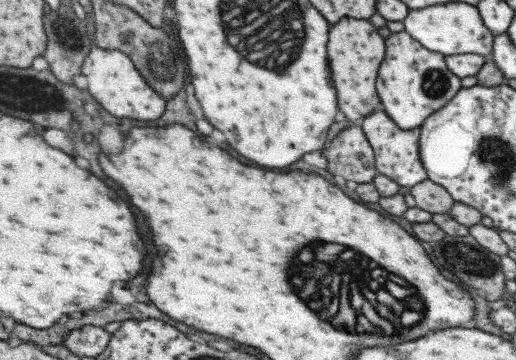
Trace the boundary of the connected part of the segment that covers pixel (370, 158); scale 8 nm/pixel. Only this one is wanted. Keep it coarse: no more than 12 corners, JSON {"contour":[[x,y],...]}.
{"contour":[[352,123],[323,149],[327,176],[361,184],[377,173],[372,148]]}

